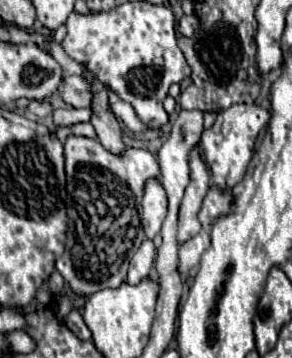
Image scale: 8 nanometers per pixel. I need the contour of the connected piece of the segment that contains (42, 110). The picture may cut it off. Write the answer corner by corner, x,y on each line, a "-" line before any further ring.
33,100
31,104
29,104
29,108
27,108
31,114
35,114
35,116
39,116
39,118
43,118
43,116
47,116
47,114
51,114
53,112
53,106
51,106
51,102
49,100

